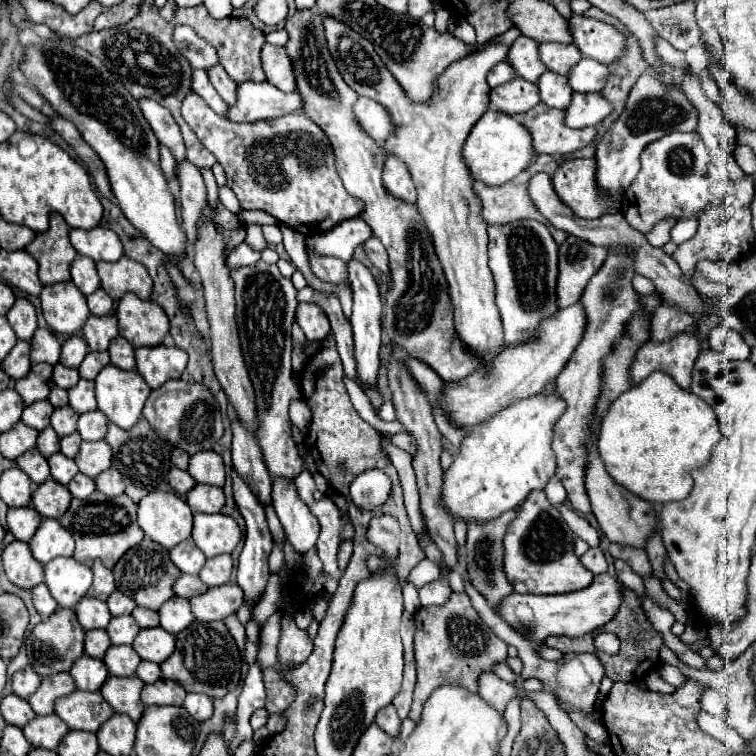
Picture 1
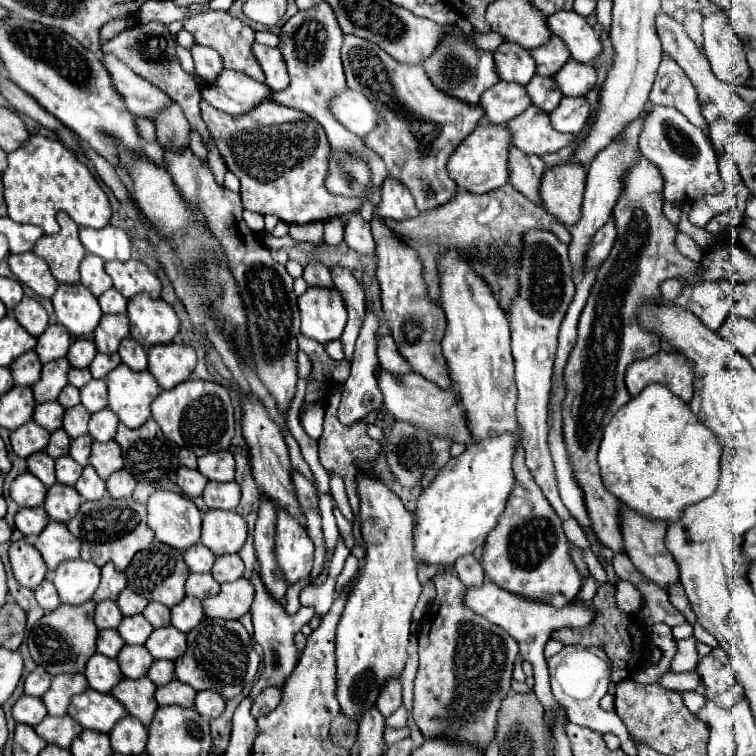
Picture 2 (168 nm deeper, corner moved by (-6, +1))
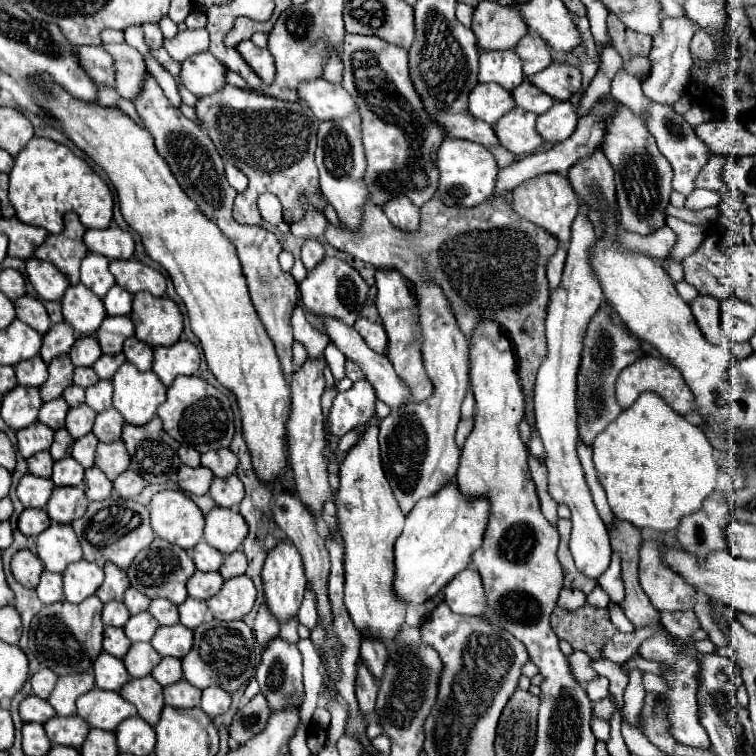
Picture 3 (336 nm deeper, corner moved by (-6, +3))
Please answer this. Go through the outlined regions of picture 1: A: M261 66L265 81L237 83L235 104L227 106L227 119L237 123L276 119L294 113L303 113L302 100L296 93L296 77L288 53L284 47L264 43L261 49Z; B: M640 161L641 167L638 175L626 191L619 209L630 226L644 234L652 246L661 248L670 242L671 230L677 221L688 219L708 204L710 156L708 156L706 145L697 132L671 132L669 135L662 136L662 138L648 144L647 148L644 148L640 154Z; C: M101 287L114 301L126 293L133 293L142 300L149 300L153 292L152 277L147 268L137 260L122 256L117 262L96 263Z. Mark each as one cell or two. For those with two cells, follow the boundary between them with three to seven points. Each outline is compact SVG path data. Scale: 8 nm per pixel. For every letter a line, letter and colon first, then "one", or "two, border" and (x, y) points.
A: two, border (264, 81), (268, 81), (282, 91), (295, 91)
B: two, border (676, 221), (673, 217), (664, 217), (645, 235)
C: one

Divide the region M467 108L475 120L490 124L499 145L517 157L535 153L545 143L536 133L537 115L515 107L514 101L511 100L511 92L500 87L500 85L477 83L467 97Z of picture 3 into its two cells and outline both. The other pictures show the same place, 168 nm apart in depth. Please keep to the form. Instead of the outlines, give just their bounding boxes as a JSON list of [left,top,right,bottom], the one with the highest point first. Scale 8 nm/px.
[[467,82,514,126],[492,106,545,157]]

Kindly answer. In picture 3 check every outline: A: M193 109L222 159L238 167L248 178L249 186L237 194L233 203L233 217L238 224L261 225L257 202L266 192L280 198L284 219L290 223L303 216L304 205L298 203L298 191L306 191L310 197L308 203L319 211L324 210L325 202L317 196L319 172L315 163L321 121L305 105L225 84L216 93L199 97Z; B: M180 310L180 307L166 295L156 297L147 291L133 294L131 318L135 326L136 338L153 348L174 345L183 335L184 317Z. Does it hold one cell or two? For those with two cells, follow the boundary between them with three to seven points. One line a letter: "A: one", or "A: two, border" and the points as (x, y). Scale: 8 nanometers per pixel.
A: one
B: one

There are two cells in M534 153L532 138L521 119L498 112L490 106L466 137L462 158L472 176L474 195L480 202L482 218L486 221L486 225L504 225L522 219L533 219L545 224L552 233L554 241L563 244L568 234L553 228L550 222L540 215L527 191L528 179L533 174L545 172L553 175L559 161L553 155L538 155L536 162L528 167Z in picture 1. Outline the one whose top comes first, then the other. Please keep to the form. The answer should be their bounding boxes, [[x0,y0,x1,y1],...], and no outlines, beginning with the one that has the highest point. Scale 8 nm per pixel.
[[462,106,534,186],[473,155,568,244]]

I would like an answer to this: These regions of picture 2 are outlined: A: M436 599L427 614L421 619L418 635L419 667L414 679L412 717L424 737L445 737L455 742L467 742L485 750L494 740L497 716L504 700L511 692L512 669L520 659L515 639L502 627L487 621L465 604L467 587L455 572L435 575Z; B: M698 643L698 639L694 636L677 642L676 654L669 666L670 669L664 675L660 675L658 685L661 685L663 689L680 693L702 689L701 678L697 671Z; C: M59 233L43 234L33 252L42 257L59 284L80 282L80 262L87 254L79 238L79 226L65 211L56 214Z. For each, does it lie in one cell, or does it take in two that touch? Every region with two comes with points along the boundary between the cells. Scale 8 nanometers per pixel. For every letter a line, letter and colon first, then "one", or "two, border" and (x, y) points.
A: one
B: two, border (696, 668), (682, 672), (675, 672), (669, 669)
C: one

